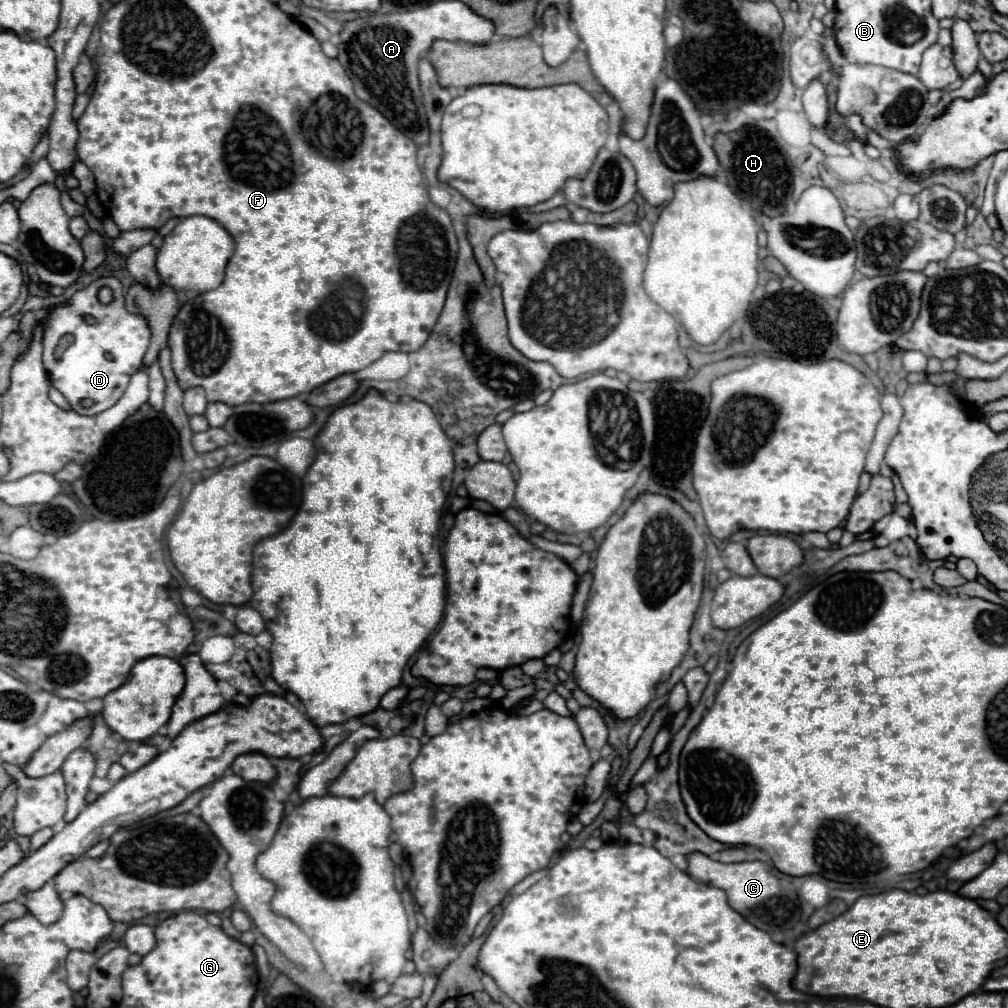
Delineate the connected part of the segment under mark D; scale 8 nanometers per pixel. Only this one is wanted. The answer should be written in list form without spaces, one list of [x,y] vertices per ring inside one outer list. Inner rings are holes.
[[[101,277],[93,281],[89,287],[77,291],[63,305],[53,307],[53,311],[47,315],[47,329],[43,335],[43,363],[49,373],[51,385],[69,401],[73,411],[77,411],[79,415],[97,415],[119,401],[119,397],[127,389],[129,377],[143,367],[143,355],[147,351],[149,337],[151,337],[151,329],[147,321],[125,309],[123,285],[115,277]],[[101,287],[113,289],[113,301],[109,305],[101,303],[97,297]],[[87,317],[97,319],[97,323],[87,323],[85,321]]]

